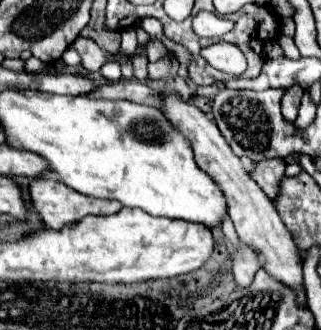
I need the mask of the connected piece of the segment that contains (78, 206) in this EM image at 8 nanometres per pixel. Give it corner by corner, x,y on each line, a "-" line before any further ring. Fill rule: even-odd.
35,178
29,184
31,206
45,226
59,230
69,222
79,222
87,214
115,214
123,206
115,200
91,198
65,186
63,182
51,182

